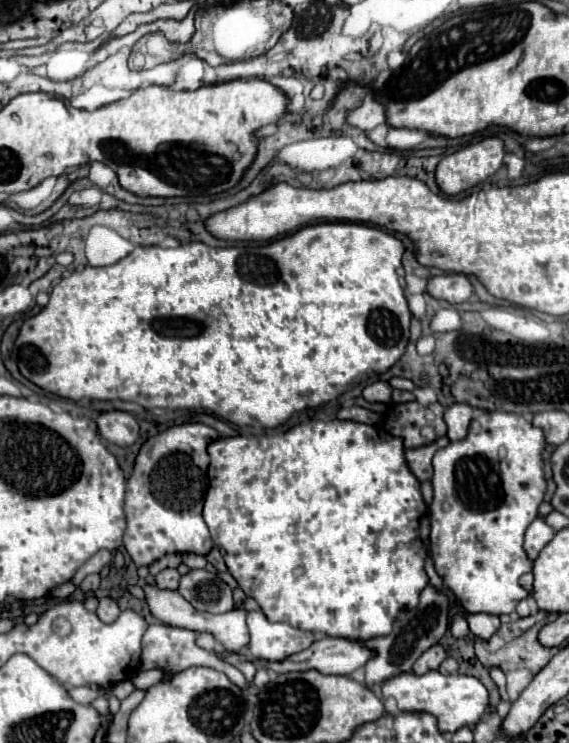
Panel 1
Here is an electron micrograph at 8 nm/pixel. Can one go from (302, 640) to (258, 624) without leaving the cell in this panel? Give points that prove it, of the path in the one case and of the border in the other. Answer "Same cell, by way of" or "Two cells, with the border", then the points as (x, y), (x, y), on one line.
Same cell, by way of (281, 631)

